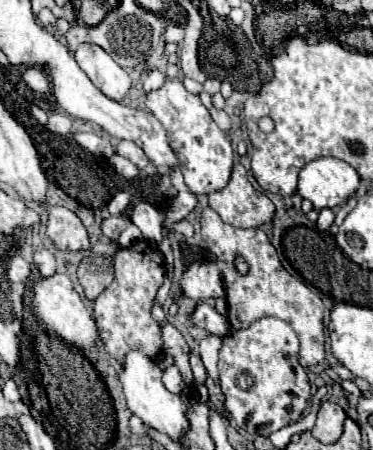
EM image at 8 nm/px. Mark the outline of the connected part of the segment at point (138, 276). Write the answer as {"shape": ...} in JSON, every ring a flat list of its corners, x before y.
{"shape":[[136,241,134,245,116,251,114,281,94,301,94,319,98,323,104,349,116,361,122,363,130,349,140,349,150,355,150,359,156,359,162,353,162,331,152,317,152,301,164,283,164,275,164,257,156,243]]}

